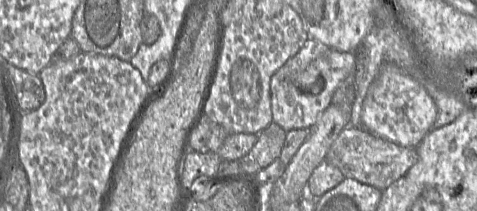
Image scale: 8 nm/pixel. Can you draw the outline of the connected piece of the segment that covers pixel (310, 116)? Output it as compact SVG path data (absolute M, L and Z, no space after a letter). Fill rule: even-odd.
M308 38L298 53L286 61L271 77L273 121L285 131L311 129L322 112L332 104L336 89L342 84L352 83L355 63L354 52L338 51L319 40Z

